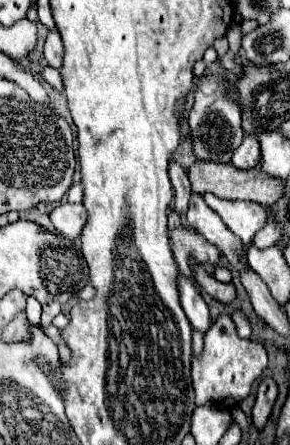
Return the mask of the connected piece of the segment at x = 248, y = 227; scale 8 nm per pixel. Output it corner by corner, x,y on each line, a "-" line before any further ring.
204,193
202,195
206,205
218,213
224,223
228,225
228,229
240,237
240,241
248,247
252,243
254,233
266,223
266,215
264,215
264,207
258,203
250,203
250,201
228,201
228,199
218,199
212,193

